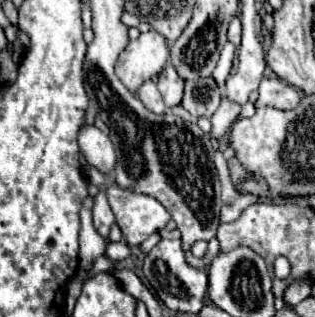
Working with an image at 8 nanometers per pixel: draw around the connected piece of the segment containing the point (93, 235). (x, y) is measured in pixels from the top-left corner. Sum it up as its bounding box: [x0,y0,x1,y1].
[79,197,105,269]

